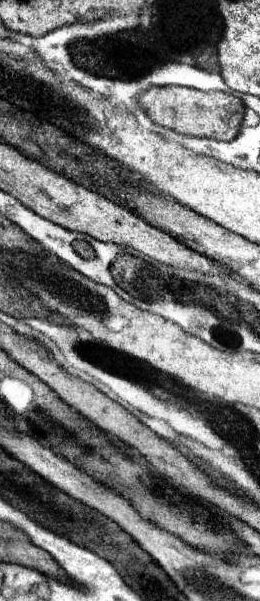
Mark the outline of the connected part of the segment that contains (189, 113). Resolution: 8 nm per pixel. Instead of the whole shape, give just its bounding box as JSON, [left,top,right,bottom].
[139,86,243,140]

